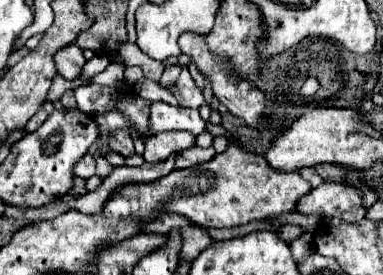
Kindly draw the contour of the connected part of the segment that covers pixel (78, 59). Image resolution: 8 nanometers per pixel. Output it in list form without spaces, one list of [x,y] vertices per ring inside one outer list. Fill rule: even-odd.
[[[73,43],[67,45],[67,47],[63,47],[63,49],[59,49],[53,59],[55,59],[55,65],[57,65],[59,75],[63,75],[69,81],[73,81],[73,79],[79,77],[81,67],[85,63],[83,51],[77,45],[73,45]]]

